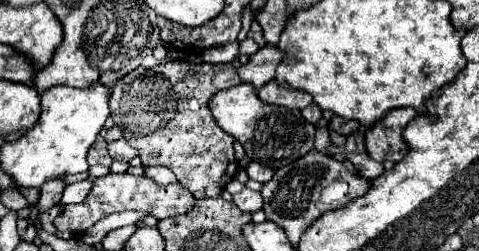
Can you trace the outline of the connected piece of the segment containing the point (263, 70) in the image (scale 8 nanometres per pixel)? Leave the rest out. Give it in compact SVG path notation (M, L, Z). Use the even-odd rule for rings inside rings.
M265 45L257 53L249 55L245 65L239 67L239 77L243 83L251 83L257 89L275 77L275 69L283 59L283 51L275 45Z

